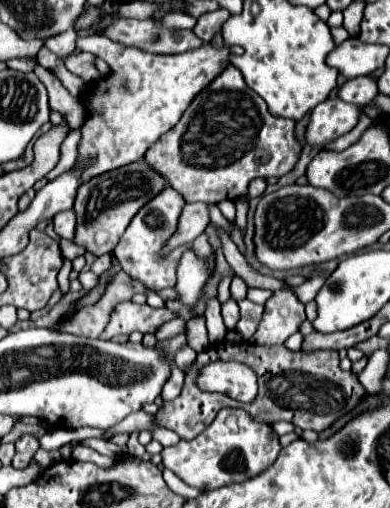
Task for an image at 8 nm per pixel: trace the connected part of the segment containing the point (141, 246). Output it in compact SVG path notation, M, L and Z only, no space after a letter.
M164 188L158 196L154 196L140 212L132 218L130 226L126 228L124 236L120 238L118 246L114 248L116 258L120 260L124 272L128 272L132 278L138 278L152 290L172 288L176 278L176 258L180 258L180 252L184 248L176 248L170 256L160 258L158 250L168 240L168 236L176 230L176 220L180 216L180 210L184 206L184 198L174 188Z

